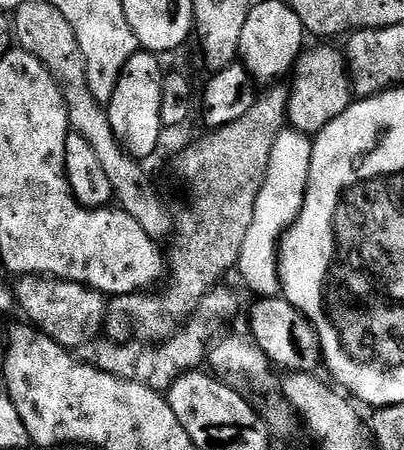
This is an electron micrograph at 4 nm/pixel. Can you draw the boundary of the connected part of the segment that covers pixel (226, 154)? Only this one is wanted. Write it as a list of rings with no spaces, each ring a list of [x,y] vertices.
[[[274,85],[263,91],[266,92],[255,98],[254,107],[244,117],[211,130],[210,135],[179,153],[174,167],[190,186],[191,199],[190,208],[176,219],[170,251],[168,247],[168,278],[161,289],[113,296],[106,304],[105,338],[119,345],[157,345],[171,339],[207,293],[237,268],[240,249],[244,249],[252,225],[252,213],[256,213],[256,197],[260,197],[268,161],[272,161],[272,145],[288,127],[289,86]]]

